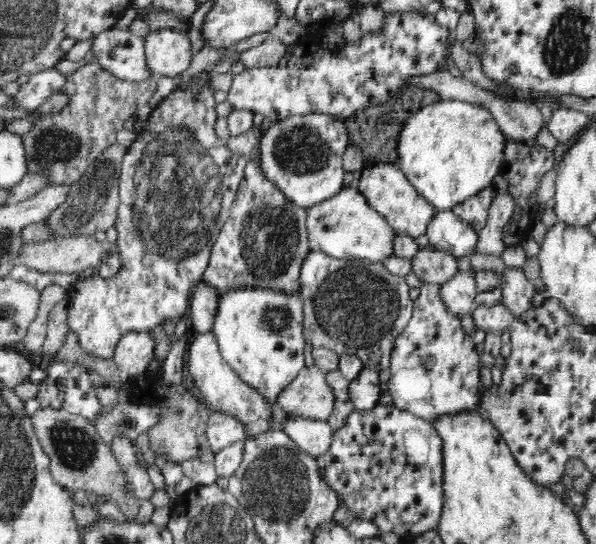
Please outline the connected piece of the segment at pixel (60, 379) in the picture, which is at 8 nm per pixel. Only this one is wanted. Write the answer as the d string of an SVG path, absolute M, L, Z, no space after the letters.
M53 362L46 370L46 377L40 383L40 393L36 395L42 408L67 410L70 413L85 417L89 422L98 421L104 407L96 397L95 387L92 387L92 377L82 364L70 362Z

